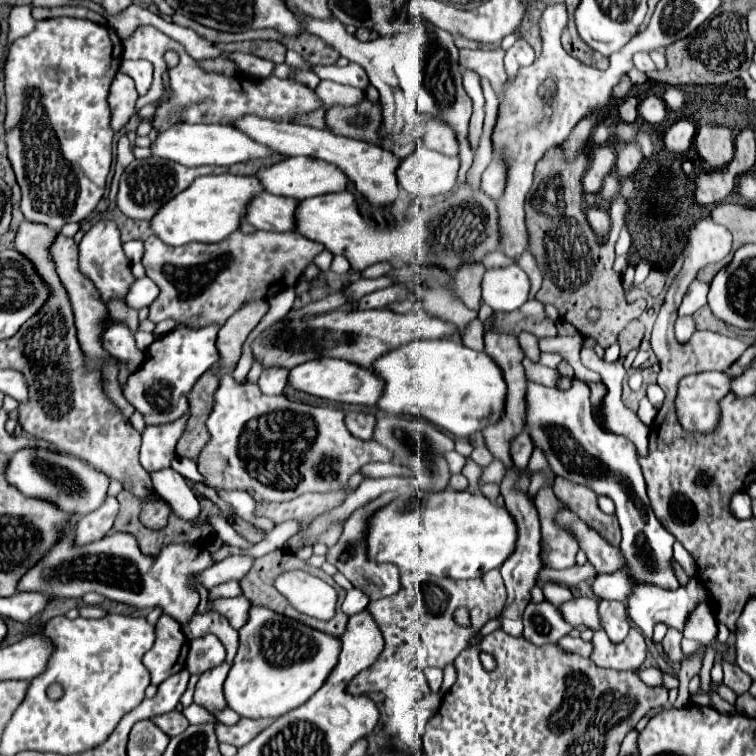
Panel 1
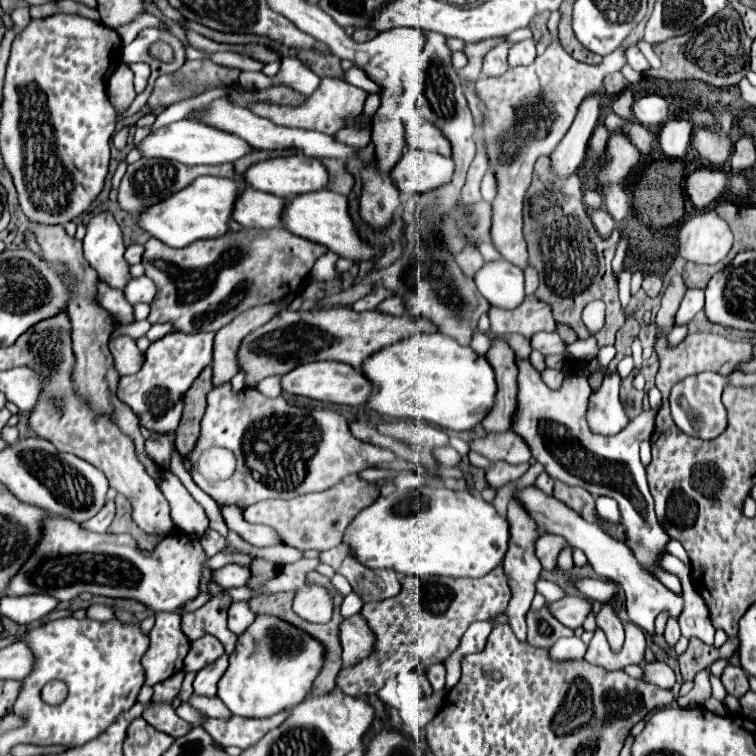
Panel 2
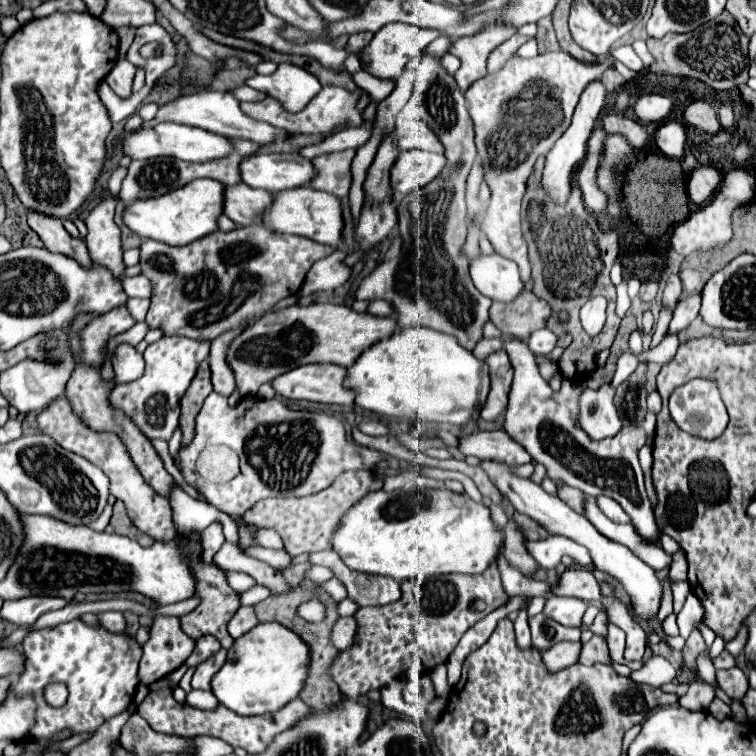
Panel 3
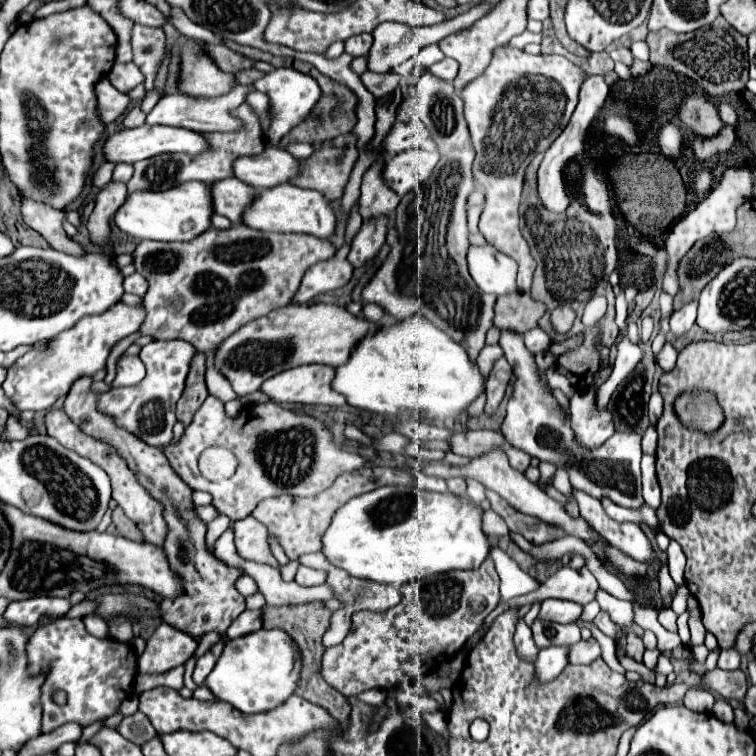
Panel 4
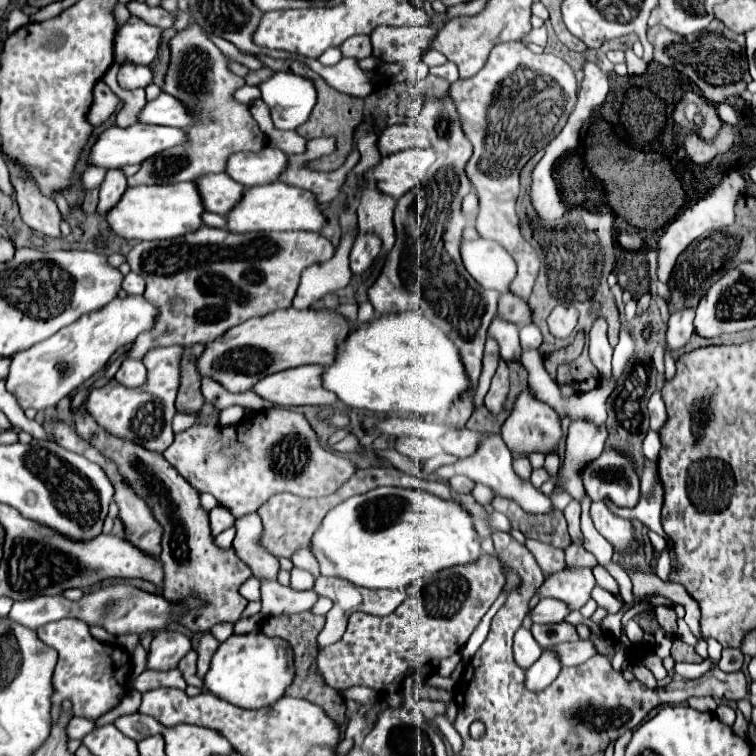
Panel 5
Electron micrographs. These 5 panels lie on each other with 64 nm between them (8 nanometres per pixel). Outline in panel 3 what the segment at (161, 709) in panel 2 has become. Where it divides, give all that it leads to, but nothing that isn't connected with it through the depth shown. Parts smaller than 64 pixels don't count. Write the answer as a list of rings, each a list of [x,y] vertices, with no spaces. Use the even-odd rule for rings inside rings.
[[[160,690],[160,692],[150,692],[146,696],[146,700],[138,706],[138,714],[156,730],[156,732],[164,732],[164,734],[174,734],[174,736],[182,736],[182,738],[192,738],[192,736],[212,736],[214,738],[220,738],[228,744],[232,744],[234,748],[240,746],[244,748],[246,752],[262,752],[270,740],[294,726],[310,708],[300,700],[292,700],[290,704],[286,704],[282,710],[278,712],[272,712],[272,714],[264,714],[264,716],[238,716],[236,712],[224,708],[224,706],[218,706],[214,712],[204,712],[204,710],[196,710],[196,708],[190,708],[188,704],[178,704],[174,698],[172,698],[172,692],[170,690]]]

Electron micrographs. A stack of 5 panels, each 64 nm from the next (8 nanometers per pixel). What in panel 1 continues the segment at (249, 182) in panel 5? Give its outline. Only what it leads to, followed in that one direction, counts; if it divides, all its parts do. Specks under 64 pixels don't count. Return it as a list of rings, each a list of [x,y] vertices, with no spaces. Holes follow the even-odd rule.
[[[306,156],[284,158],[282,162],[278,162],[270,168],[262,168],[256,176],[264,184],[266,192],[296,198],[296,200],[306,200],[306,198],[314,198],[314,196],[332,194],[332,192],[344,192],[344,190],[348,190],[348,184],[350,184],[350,178],[338,166],[324,162],[320,158],[306,158]]]

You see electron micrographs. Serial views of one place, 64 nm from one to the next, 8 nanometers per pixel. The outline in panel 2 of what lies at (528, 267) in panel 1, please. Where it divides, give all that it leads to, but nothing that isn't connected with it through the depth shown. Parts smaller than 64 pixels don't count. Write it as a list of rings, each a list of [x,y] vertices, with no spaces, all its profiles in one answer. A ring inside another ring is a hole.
[[[528,264],[524,274],[526,274],[526,294],[532,296],[536,292],[536,288],[538,288],[538,272]]]

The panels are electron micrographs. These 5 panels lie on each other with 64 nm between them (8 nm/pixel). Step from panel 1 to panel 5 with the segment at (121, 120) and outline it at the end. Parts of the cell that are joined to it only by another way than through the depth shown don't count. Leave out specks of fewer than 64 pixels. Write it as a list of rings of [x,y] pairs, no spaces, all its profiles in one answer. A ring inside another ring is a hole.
[[[122,64],[118,70],[118,84],[124,90],[134,90],[134,88],[146,88],[152,82],[152,72],[150,68],[138,66],[138,64]]]

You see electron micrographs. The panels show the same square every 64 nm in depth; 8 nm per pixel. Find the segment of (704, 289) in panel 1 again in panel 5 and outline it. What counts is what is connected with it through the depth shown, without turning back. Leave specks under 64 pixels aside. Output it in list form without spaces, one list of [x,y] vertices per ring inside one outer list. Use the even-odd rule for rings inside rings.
[[[684,308],[670,316],[668,320],[668,332],[666,332],[666,344],[668,350],[682,348],[694,332],[694,308]]]

